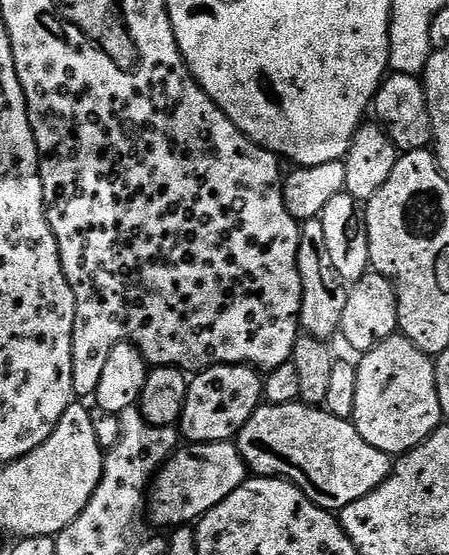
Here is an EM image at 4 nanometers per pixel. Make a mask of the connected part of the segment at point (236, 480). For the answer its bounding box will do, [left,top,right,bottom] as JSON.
[147,442,246,529]

